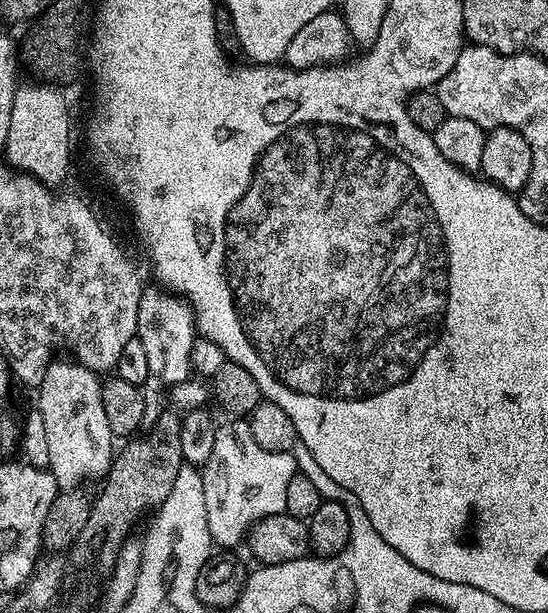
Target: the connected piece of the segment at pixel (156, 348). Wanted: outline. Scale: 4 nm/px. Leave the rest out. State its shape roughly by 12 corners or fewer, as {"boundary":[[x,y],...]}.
{"boundary":[[147,287],[135,337],[149,377],[189,379],[198,335],[183,297]]}

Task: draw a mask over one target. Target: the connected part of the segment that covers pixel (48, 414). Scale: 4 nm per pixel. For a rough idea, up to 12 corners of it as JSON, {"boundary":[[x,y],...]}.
{"boundary":[[53,359],[38,386],[49,469],[76,490],[108,475],[101,377]]}

